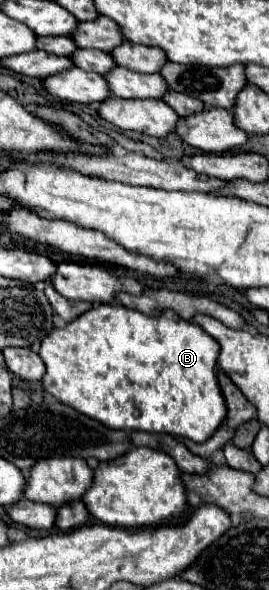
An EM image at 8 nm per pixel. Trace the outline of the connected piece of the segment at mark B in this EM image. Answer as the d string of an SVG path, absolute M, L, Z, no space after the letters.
M100 304L66 326L54 328L54 332L42 340L38 352L46 364L42 388L58 402L100 420L108 428L172 434L192 442L204 442L226 418L224 396L216 382L218 348L212 336L194 322L180 320L176 312L164 312L164 316L152 318L120 304Z

